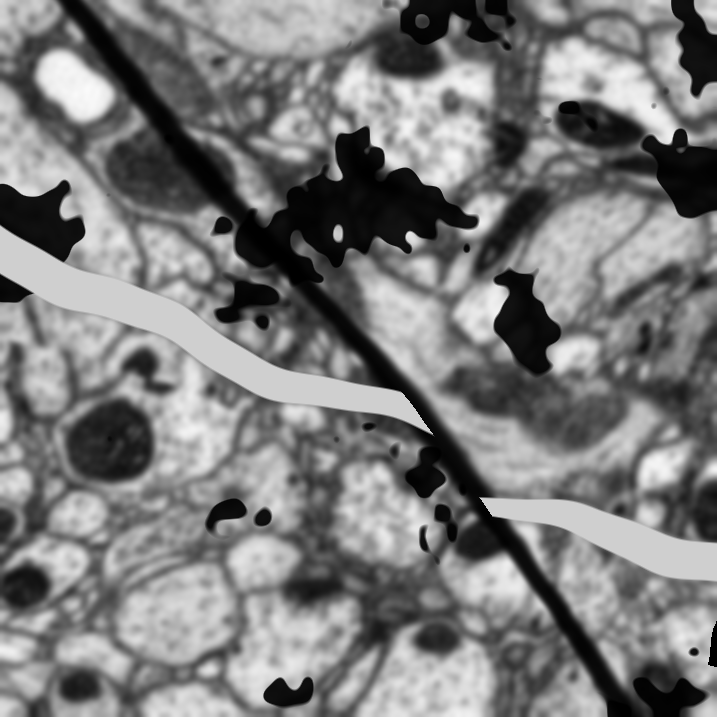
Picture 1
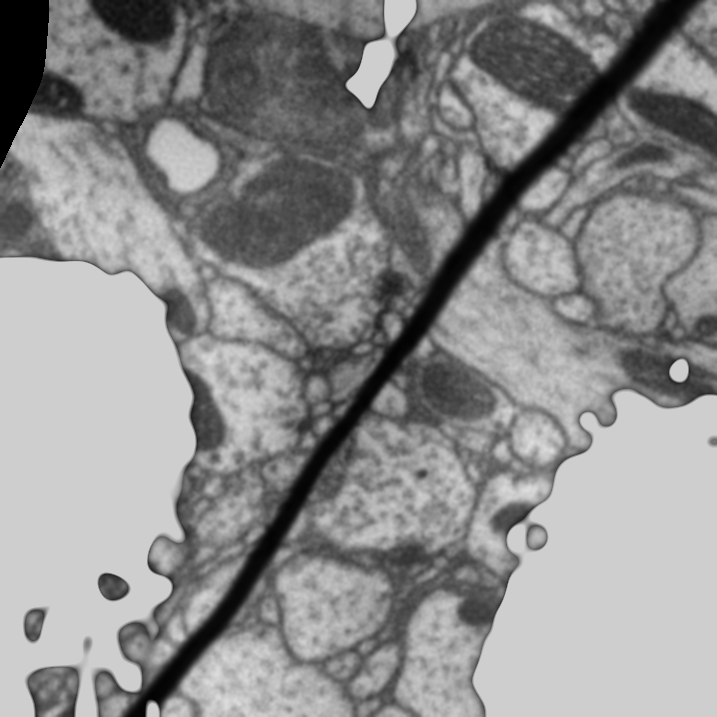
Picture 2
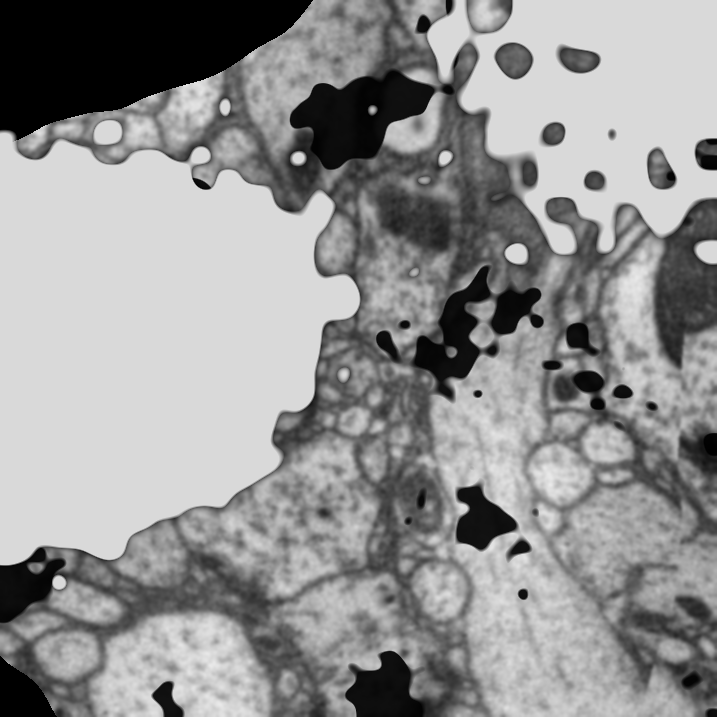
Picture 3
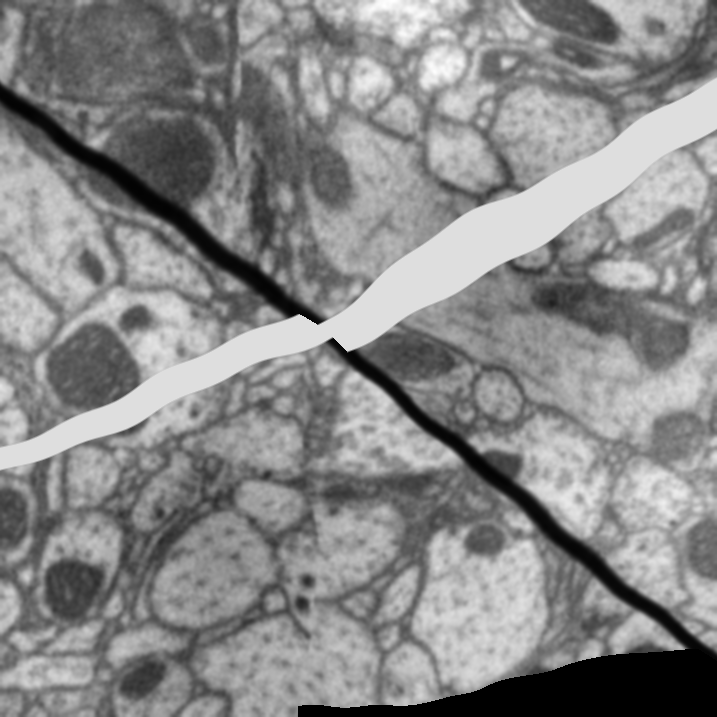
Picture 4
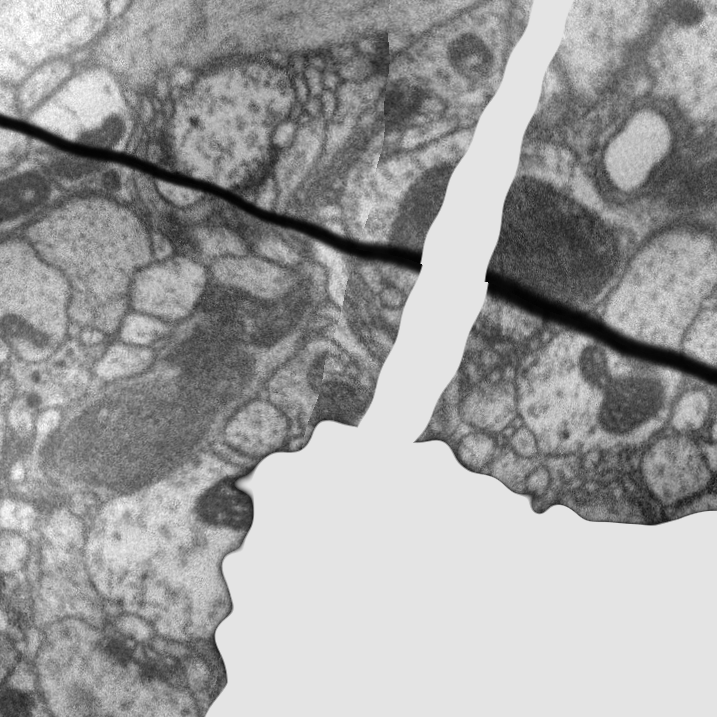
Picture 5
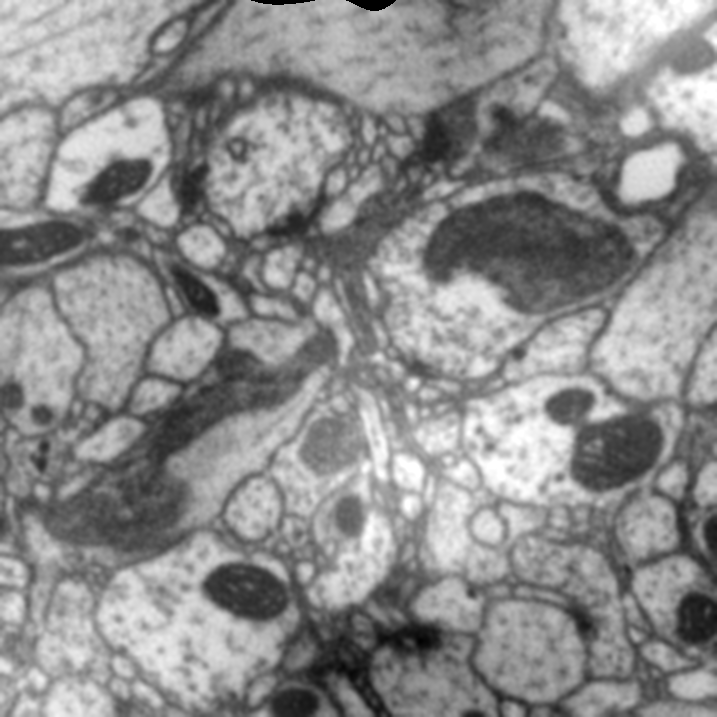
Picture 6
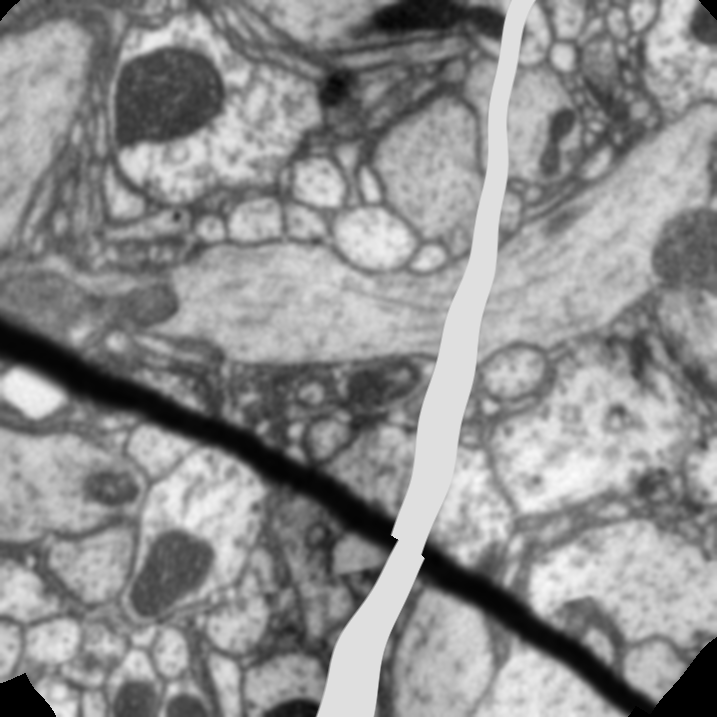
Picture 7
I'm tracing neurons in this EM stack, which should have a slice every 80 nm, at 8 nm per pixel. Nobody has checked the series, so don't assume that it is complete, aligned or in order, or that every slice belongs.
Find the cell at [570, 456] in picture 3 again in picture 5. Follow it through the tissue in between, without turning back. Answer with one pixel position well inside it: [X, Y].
[169, 290]

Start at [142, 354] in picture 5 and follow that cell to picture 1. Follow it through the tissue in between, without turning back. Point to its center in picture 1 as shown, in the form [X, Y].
[562, 355]

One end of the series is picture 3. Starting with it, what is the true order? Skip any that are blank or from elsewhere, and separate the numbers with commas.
3, 7, 2, 4, 1, 6, 5

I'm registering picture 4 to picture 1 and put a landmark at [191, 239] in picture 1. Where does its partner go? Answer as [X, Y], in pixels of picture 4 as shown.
[180, 246]

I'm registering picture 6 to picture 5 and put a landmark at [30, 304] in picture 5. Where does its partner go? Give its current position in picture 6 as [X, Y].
[37, 369]

